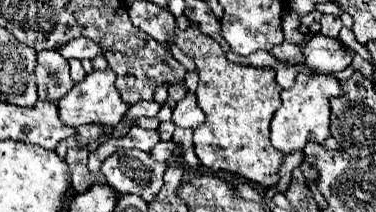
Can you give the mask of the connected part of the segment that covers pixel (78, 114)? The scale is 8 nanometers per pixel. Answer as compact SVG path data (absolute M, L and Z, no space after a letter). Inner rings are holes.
M110 67L104 69L104 71L94 69L94 71L86 73L86 77L80 83L76 83L66 97L62 97L58 101L60 119L70 127L80 127L80 125L86 125L86 123L100 123L108 129L116 127L120 123L120 119L124 117L124 113L130 109L130 105L126 105L120 99L120 93L116 89L114 81L116 81L116 73Z

